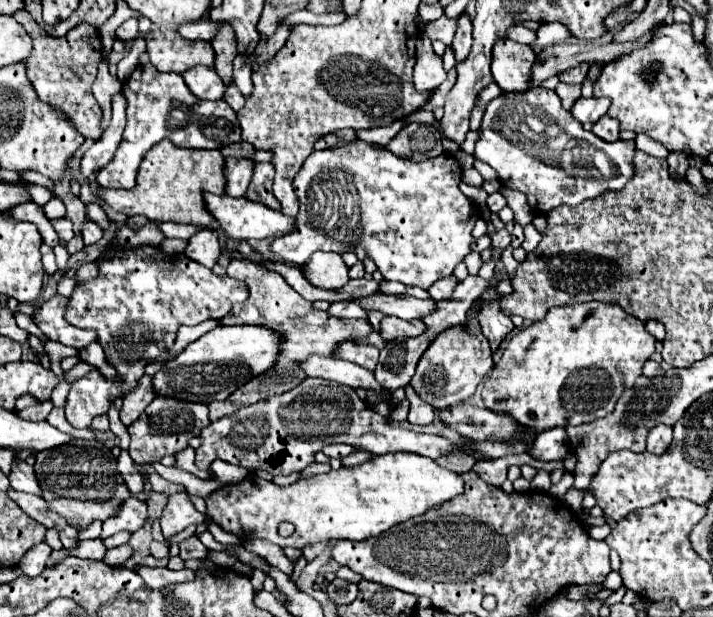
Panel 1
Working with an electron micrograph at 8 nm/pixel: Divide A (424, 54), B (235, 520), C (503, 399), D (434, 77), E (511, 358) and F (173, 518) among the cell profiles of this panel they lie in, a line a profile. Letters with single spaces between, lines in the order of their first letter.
A D
B
C E
F

